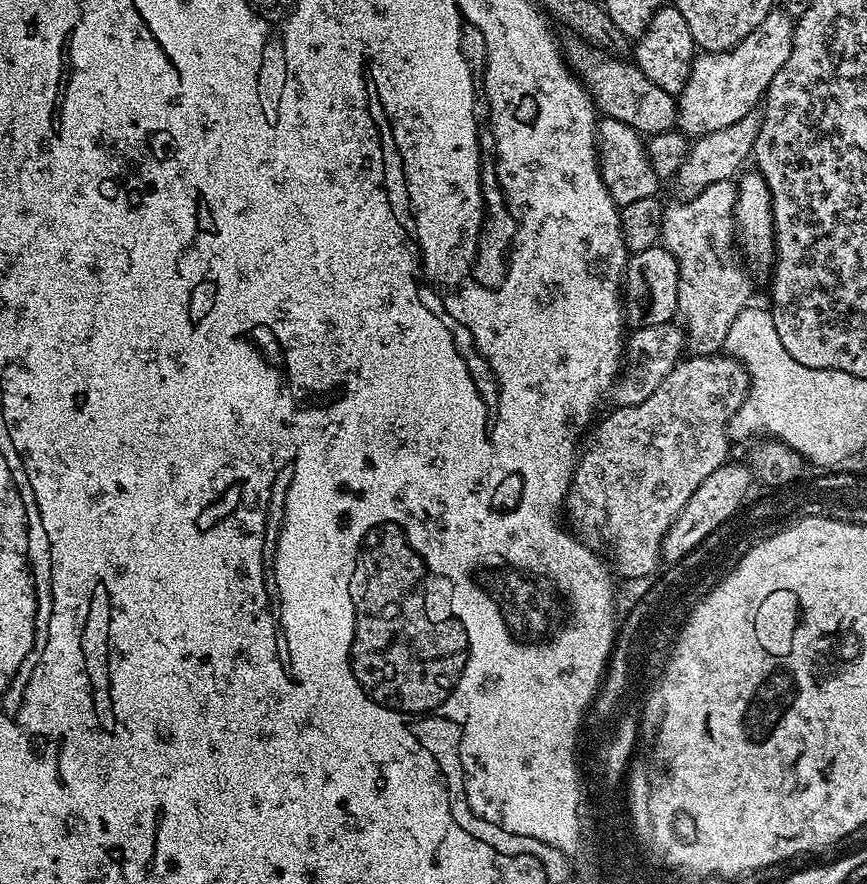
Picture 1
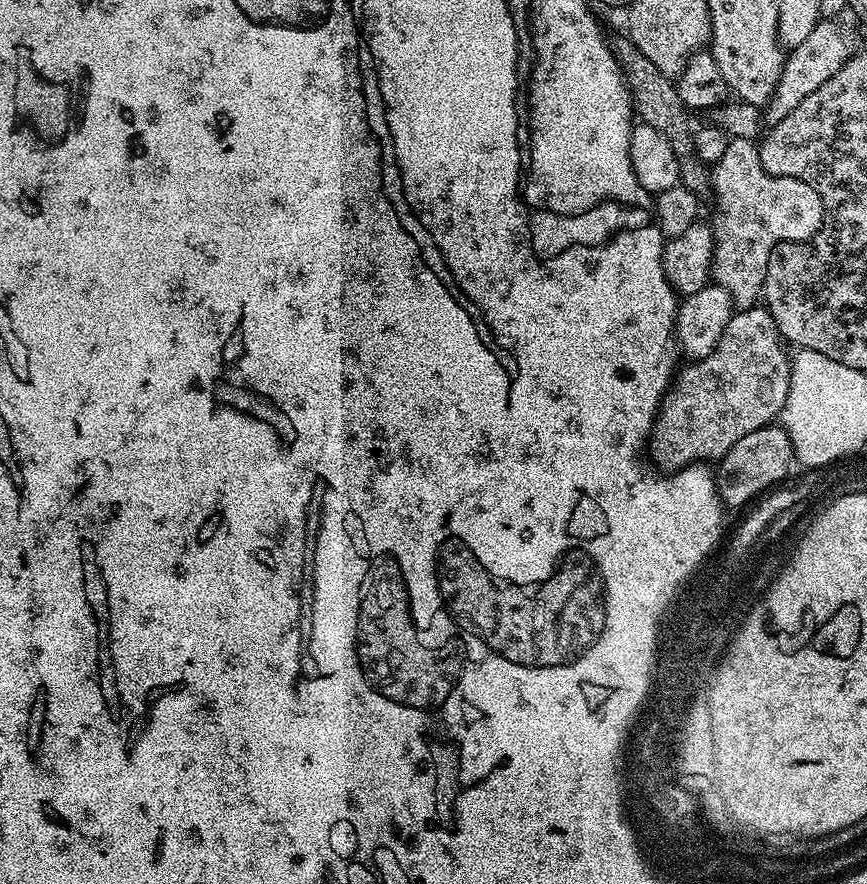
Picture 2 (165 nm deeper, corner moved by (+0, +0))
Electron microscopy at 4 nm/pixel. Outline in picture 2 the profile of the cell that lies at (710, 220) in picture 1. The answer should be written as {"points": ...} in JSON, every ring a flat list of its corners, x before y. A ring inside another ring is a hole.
{"points":[[729,139,726,154,711,165,711,195,716,195,716,217,710,220,716,249,712,255,711,279,730,294,737,309,753,307,761,299,770,254,781,242,810,240,826,219,818,190,798,178,770,174,762,166,755,139]]}

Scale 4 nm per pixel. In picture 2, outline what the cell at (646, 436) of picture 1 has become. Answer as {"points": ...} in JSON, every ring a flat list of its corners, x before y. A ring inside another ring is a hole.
{"points":[[763,306,735,311,722,338,718,338,716,349,706,354,706,358,687,366,689,368,679,373,678,379,665,394,652,426,650,452,656,455,655,463,664,470,687,468,697,462,712,462,708,460,719,461,728,453,730,446,734,446,734,442,773,423,783,410,790,390,790,352,773,316]]}

